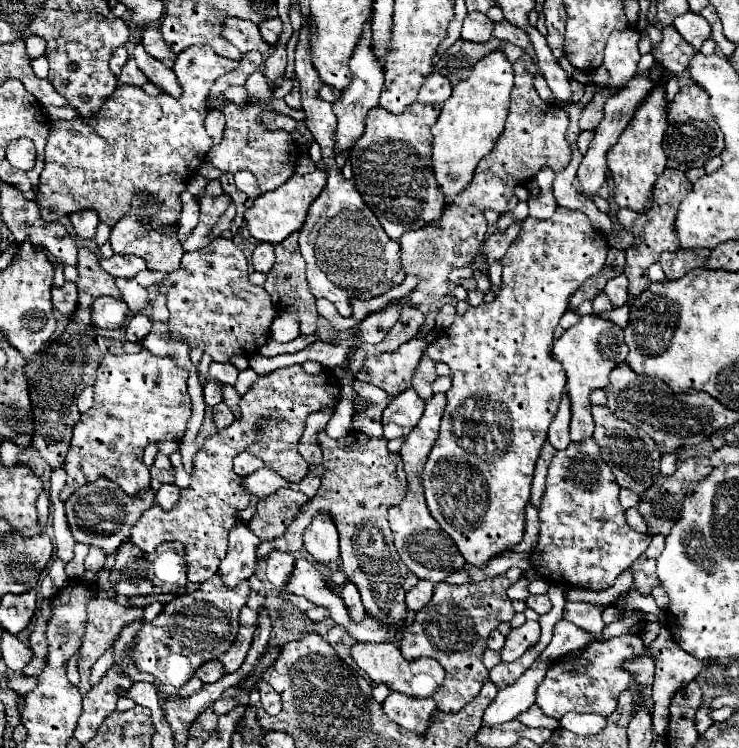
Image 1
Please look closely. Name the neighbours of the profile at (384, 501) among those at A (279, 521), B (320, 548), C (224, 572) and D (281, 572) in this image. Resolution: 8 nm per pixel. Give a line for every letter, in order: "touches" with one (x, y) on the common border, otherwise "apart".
A: touches (288, 525)
B: touches (332, 522)
C: touches (256, 555)
D: touches (280, 550)

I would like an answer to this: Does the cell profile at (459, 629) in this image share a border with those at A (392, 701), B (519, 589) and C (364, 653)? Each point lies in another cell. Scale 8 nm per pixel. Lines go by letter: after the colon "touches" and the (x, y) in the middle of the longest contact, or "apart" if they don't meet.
A: touches (435, 702)
B: touches (509, 586)
C: touches (425, 657)

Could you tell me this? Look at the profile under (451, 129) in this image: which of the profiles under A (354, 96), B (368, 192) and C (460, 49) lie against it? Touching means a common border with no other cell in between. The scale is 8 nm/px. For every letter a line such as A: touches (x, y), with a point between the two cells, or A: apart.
A: apart
B: touches (430, 158)
C: touches (490, 53)

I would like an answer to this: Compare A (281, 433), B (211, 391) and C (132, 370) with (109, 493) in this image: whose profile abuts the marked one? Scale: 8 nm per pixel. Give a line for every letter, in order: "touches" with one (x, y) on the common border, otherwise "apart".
A: touches (137, 520)
B: apart
C: touches (111, 481)

